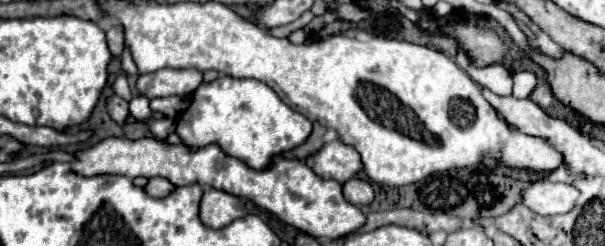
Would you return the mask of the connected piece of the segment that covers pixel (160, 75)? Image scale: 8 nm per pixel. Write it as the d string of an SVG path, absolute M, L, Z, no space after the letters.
M162 68L150 74L140 74L138 90L146 98L156 96L186 96L192 94L200 84L204 84L204 76L196 68Z

